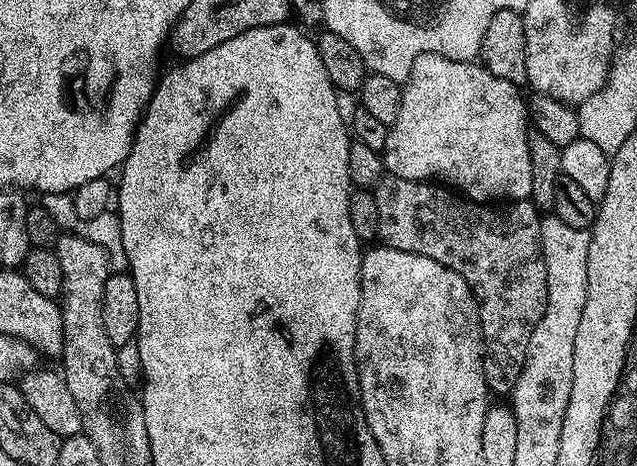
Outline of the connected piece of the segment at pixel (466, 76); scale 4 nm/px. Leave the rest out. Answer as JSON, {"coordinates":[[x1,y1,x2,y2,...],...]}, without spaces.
{"coordinates":[[421,53,413,61,411,72,406,83,402,84,403,96,397,109,397,117,387,128,385,149,381,153,383,165,388,175,396,175,402,179,435,180,456,192,462,193,472,201,527,201,530,200,533,189,533,165,529,165,529,145,527,132,529,130,529,107,523,103,524,92,514,87,509,81,501,81,501,77,493,77,478,62,455,63,449,57,441,57,437,53]]}

